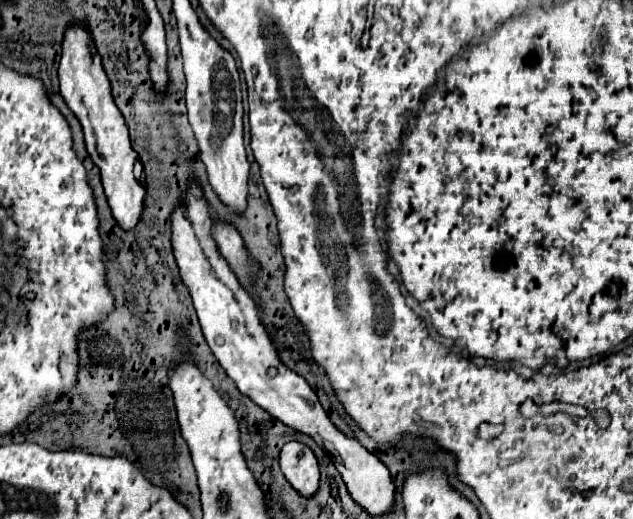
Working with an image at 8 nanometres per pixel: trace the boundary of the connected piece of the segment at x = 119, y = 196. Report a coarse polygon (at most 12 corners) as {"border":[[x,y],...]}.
{"border":[[84,26],[62,42],[60,96],[122,228],[140,220],[138,156]]}

